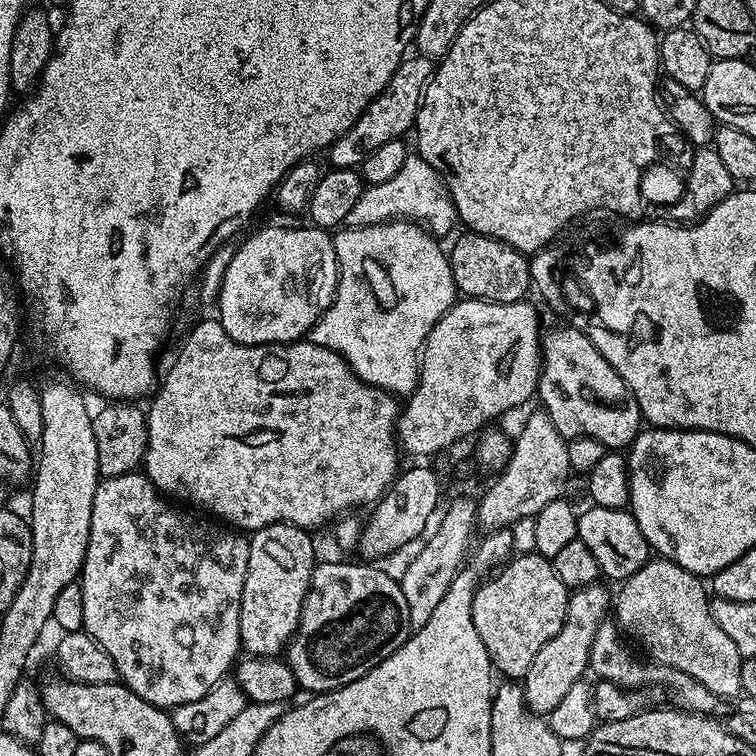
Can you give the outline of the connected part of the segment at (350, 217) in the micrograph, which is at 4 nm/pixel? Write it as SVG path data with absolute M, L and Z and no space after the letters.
M409 154L406 162L402 162L402 170L398 170L390 182L365 187L358 202L354 202L354 207L350 209L350 214L346 214L344 224L349 228L365 228L375 224L385 225L389 220L406 220L418 224L440 238L444 238L452 227L457 227L456 207L448 183L419 154Z

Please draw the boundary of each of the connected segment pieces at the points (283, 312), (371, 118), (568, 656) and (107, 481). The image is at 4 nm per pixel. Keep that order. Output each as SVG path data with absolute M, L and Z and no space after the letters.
M260 228L248 236L232 253L230 266L222 278L218 305L220 324L239 344L290 344L300 342L311 333L324 311L336 297L340 267L336 261L336 242L331 231L308 228Z
M412 54L405 58L398 70L394 70L394 78L386 82L382 94L378 94L378 98L374 98L370 106L362 110L358 122L354 122L354 126L350 126L350 130L346 130L346 134L342 134L342 138L338 138L327 149L329 165L332 168L359 169L364 159L378 150L378 146L386 146L386 142L407 137L407 132L409 135L413 131L416 115L426 86L432 81L433 71L433 61L427 56Z
M597 582L585 588L575 589L568 597L568 613L566 622L562 622L562 630L538 650L534 662L530 662L530 670L522 677L524 697L532 712L547 714L562 702L562 697L574 686L574 682L585 679L589 671L588 659L590 646L594 646L594 634L600 624L605 623L610 612L610 592Z
M137 470L121 476L101 479L94 494L94 510L90 514L88 549L84 559L84 570L78 581L82 590L83 631L95 638L98 646L102 646L102 650L106 650L106 654L110 654L116 667L116 675L125 686L134 690L134 694L138 694L138 698L165 710L177 708L186 702L198 702L198 698L205 696L218 681L225 679L233 671L242 652L240 647L240 603L250 558L247 535L236 530L229 530L216 522L199 524L198 521L191 520L186 513L179 512L175 506L177 507L175 503L165 499L159 490L149 482L143 471Z

